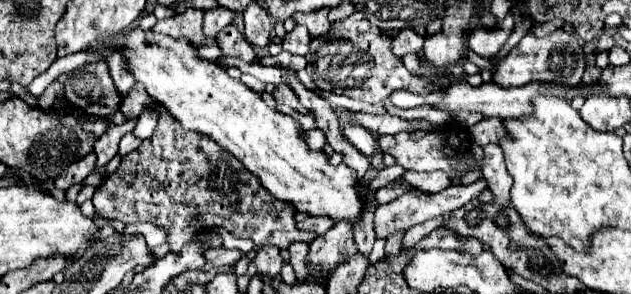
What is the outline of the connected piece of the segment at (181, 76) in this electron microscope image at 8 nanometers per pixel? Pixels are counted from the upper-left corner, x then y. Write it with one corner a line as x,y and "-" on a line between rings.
135,27
125,35
115,37
113,41
103,41
103,45
123,47
127,51
127,69
135,75
135,81
143,83
149,97
167,107
167,111
183,125
183,129
211,137
217,145
221,145
233,157
237,157
273,197
291,203
299,213
307,213
311,217
327,217
333,223
345,221
355,227
355,223
363,221
367,199
359,193
361,181
355,175
355,171
347,163
331,165
329,155
323,149
311,149
307,145
305,129
293,117
283,115
277,109
269,107
259,93
245,87
239,79
231,79
221,65
199,59
189,41
173,39
169,35
151,31
145,33
139,27

